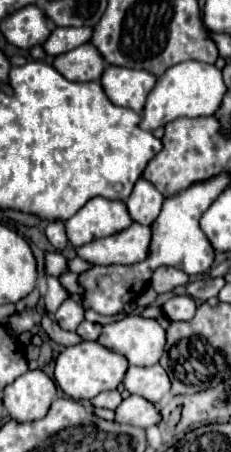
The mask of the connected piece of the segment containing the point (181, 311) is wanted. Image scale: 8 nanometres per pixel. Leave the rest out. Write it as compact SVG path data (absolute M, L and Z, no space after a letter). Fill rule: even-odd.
M188 294L172 296L160 308L162 308L164 316L168 320L172 320L172 322L176 322L176 320L192 320L194 312L196 312L196 304Z

